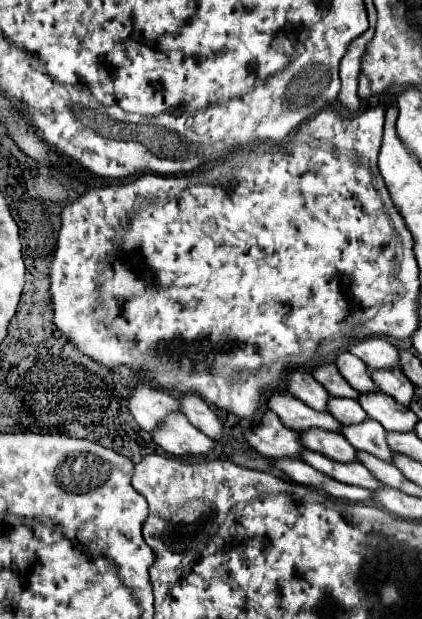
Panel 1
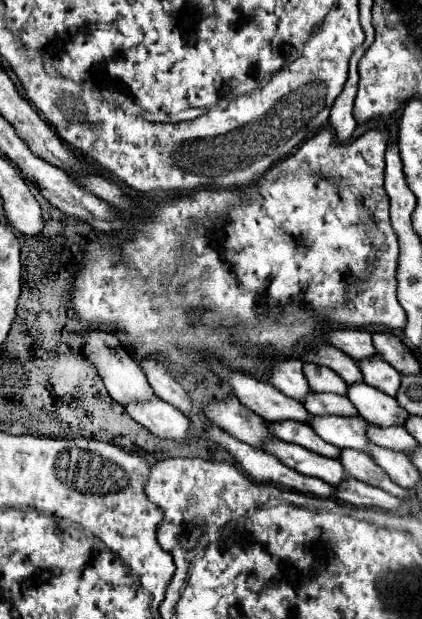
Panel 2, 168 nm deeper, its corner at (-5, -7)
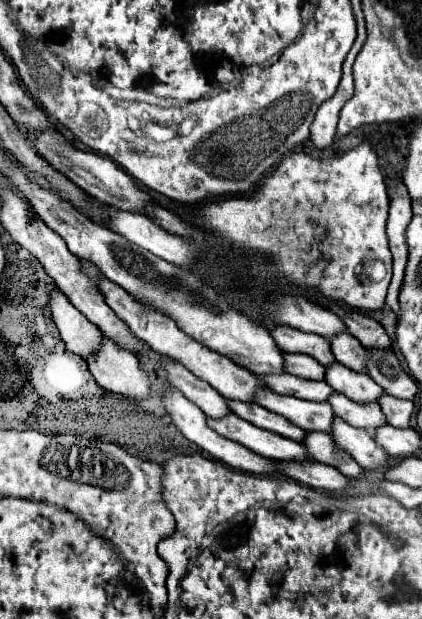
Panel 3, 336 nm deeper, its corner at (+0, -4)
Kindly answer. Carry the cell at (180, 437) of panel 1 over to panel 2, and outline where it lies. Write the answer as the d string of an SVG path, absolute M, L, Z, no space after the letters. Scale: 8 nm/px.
M156 395L148 399L148 403L132 403L132 407L126 407L126 411L132 419L158 437L182 441L188 435L188 419L180 415L180 411L176 411L176 407L170 403L156 399Z

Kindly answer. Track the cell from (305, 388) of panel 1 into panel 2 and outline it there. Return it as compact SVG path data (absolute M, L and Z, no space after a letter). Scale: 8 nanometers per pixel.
M290 357L290 359L280 359L280 361L274 361L268 369L268 381L280 389L284 395L296 399L296 401L302 401L306 397L306 393L310 391L308 383L306 383L306 377L302 373L302 361L296 359L296 357Z

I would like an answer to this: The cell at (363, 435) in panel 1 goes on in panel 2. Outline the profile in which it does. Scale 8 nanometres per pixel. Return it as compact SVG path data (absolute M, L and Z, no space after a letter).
M310 415L308 425L314 429L316 435L336 445L338 449L350 447L350 449L366 451L368 447L368 437L366 437L368 423L360 417L336 417L336 415L314 417Z

